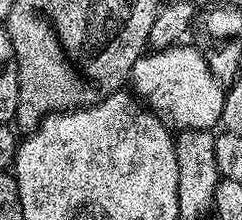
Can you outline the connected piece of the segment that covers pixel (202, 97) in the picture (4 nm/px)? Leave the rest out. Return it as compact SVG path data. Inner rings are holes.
M178 44L165 50L153 50L142 54L139 60L135 60L135 68L131 68L129 82L132 93L170 128L176 128L178 131L212 131L213 125L216 127L220 123L226 87L214 76L211 68L207 68L207 60L203 60L201 53L192 44Z

